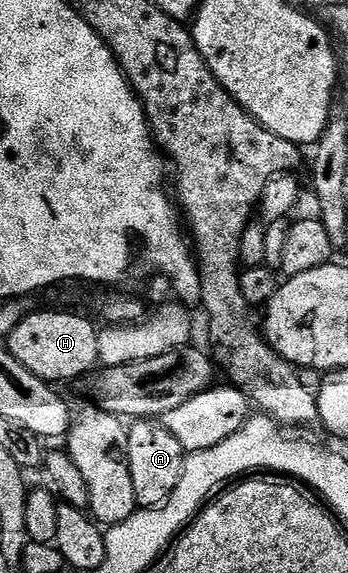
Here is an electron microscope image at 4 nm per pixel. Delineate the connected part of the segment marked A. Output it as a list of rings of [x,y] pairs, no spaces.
[[[137,419],[128,426],[127,455],[131,467],[131,484],[135,486],[135,499],[144,509],[160,509],[177,492],[179,479],[187,460],[187,451],[171,431],[157,419]]]

